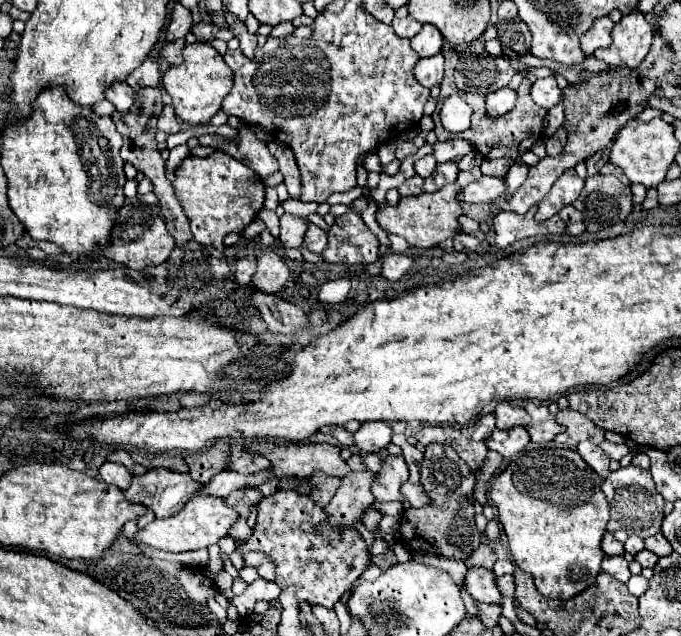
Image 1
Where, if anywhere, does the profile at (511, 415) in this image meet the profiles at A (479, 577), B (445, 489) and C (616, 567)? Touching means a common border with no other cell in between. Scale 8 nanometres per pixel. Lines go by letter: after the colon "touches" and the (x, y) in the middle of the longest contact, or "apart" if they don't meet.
A: apart
B: apart
C: apart

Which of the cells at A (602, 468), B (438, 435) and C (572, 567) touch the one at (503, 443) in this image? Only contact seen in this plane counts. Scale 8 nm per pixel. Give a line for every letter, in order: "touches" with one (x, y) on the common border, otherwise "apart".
A: apart
B: touches (486, 438)
C: touches (517, 455)

